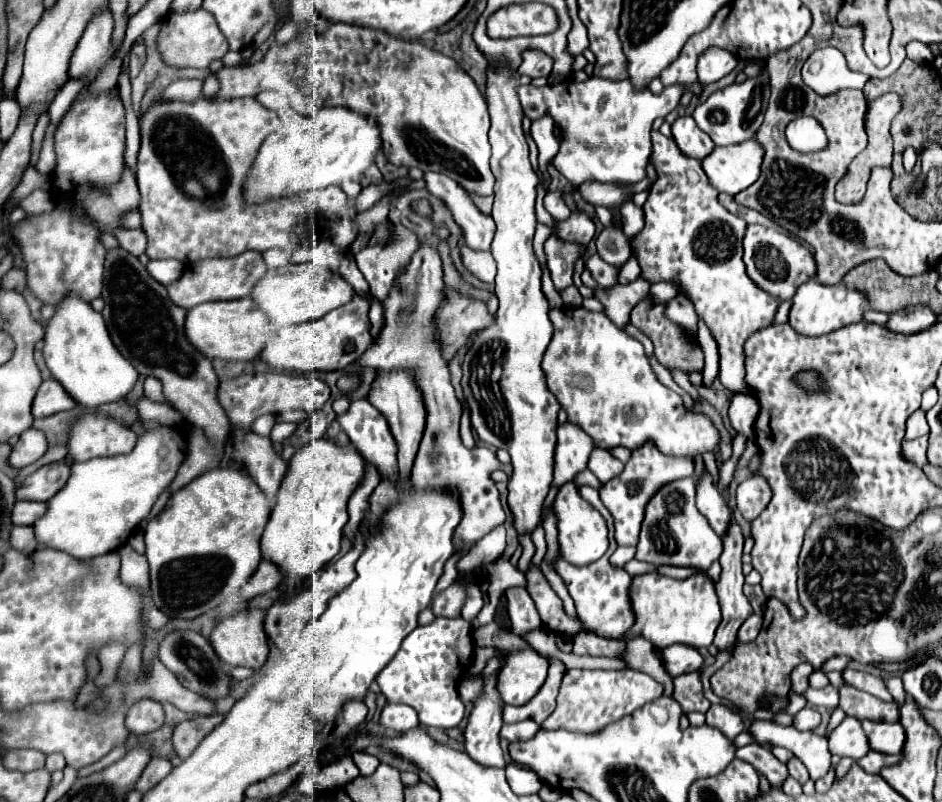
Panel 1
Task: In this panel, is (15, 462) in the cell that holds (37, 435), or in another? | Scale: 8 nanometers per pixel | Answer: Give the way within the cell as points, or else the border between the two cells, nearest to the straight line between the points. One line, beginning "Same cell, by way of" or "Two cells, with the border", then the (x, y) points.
Same cell, by way of (25, 448)

